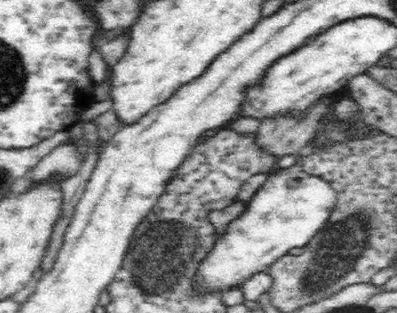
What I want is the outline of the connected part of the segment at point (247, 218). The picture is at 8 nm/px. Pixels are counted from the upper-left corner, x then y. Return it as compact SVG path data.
M300 163L270 173L245 203L243 213L229 223L223 235L217 235L213 250L199 267L199 287L223 292L228 285L243 284L254 273L266 273L276 259L310 243L331 218L336 203L336 190L320 177L306 173Z

